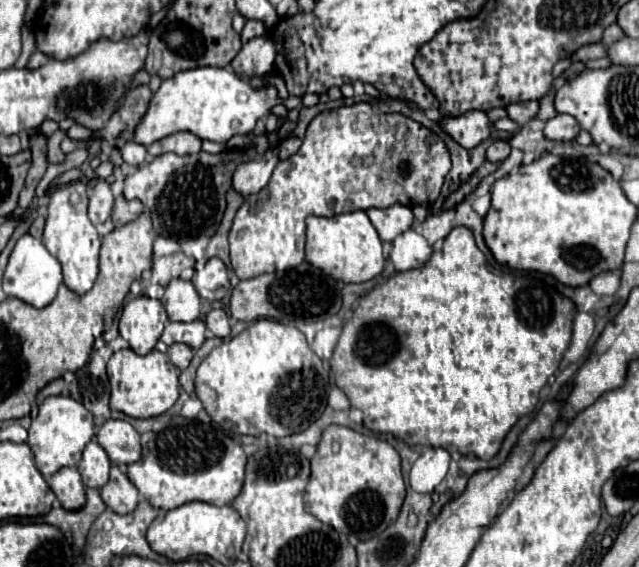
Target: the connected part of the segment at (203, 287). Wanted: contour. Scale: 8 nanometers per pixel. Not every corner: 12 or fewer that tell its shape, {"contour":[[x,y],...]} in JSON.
{"contour":[[217,257],[197,269],[193,281],[207,301],[231,289],[227,267]]}

